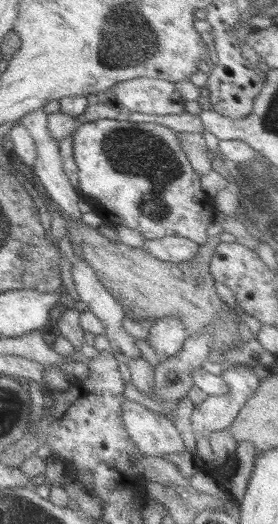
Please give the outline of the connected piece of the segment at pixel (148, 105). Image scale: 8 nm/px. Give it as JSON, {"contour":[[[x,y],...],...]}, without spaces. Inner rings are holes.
{"contour":[[[148,77],[119,82],[110,88],[118,106],[154,116],[182,114],[185,100],[176,91],[174,83]]]}

